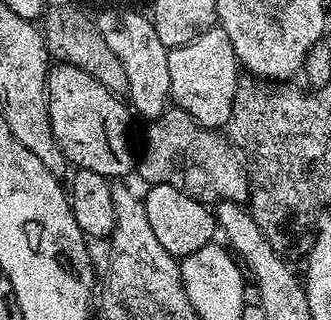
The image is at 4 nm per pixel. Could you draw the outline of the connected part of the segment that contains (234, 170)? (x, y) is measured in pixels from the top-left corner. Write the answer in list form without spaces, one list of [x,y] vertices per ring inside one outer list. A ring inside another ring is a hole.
[[[175,108],[165,109],[147,126],[144,151],[138,154],[138,174],[140,170],[145,183],[170,184],[170,188],[178,188],[191,198],[247,203],[248,171],[241,155],[223,133],[199,126],[185,110]]]

